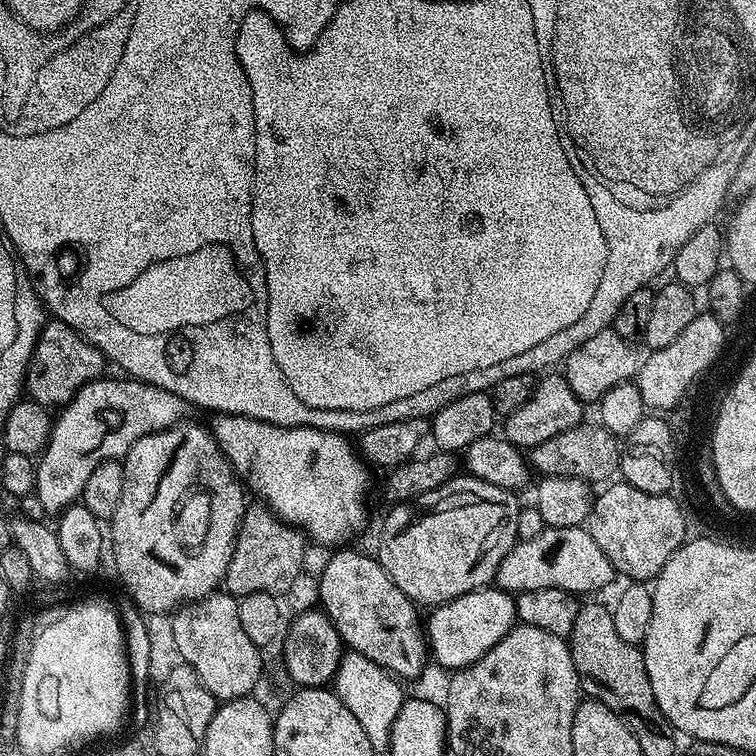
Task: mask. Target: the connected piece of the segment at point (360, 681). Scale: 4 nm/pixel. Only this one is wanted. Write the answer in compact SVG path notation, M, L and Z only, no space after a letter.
M351 650L341 655L340 670L334 680L334 691L348 707L350 714L354 714L358 722L362 722L362 730L366 730L366 738L370 738L370 746L377 754L387 753L394 718L398 718L398 710L406 699L403 687L405 688L405 685L397 677L380 664L370 662L370 658Z

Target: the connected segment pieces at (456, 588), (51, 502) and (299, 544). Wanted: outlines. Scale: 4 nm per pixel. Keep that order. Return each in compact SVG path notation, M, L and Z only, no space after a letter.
M471 475L462 476L444 484L435 499L425 499L424 513L417 520L404 524L408 516L404 508L407 507L396 506L380 528L380 545L374 551L375 559L379 560L381 568L392 579L394 586L398 586L398 590L402 590L402 594L406 594L406 598L410 598L417 606L449 604L454 598L473 592L475 588L491 585L502 558L517 543L518 504L512 501L513 493Z
M108 379L92 380L86 386L82 386L76 391L76 395L55 413L48 445L40 453L36 464L35 493L45 513L48 511L59 514L64 509L72 507L81 499L86 478L90 478L94 466L98 466L104 460L120 460L128 453L135 440L148 436L151 432L161 432L174 427L175 424L181 423L187 417L184 415L190 411L188 401L170 390L162 390L153 384L144 383L143 380Z
M249 507L240 517L234 554L230 558L230 566L226 566L222 588L229 596L237 598L246 594L270 594L280 598L283 592L291 590L292 583L300 576L300 567L304 564L305 537L273 516L267 508L255 507Z

